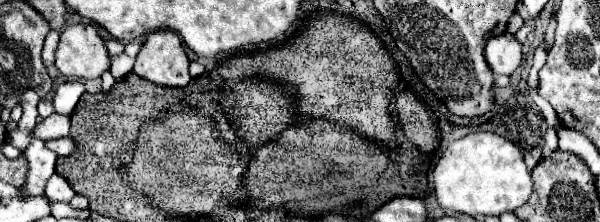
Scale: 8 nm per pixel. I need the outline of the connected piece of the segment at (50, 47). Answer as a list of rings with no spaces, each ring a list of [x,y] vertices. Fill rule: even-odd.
[[[52,30],[52,32],[48,32],[46,42],[44,42],[44,50],[42,50],[42,60],[44,60],[46,66],[54,64],[54,52],[56,52],[56,46],[58,46],[58,32]]]

